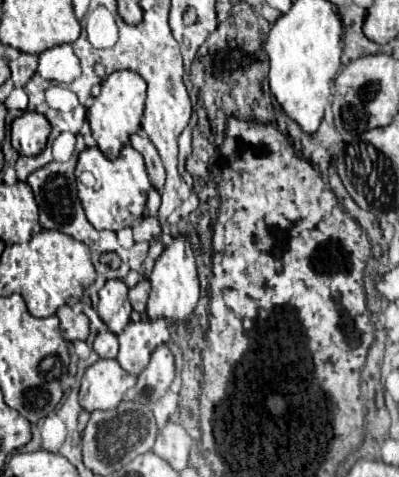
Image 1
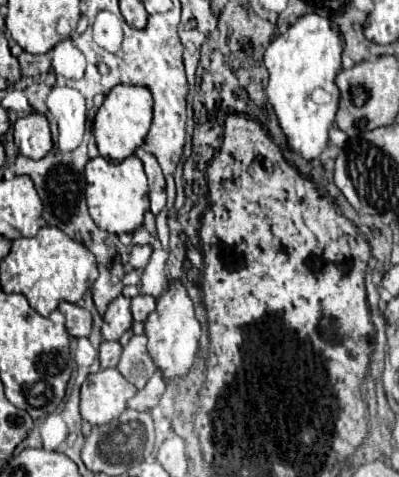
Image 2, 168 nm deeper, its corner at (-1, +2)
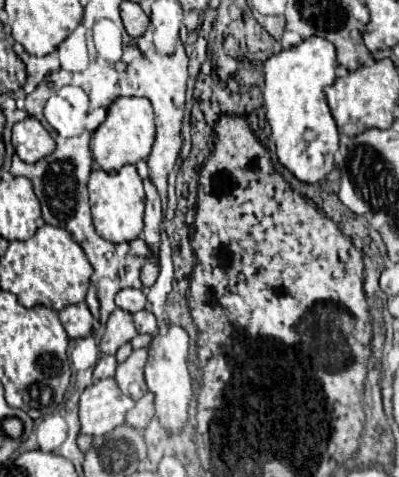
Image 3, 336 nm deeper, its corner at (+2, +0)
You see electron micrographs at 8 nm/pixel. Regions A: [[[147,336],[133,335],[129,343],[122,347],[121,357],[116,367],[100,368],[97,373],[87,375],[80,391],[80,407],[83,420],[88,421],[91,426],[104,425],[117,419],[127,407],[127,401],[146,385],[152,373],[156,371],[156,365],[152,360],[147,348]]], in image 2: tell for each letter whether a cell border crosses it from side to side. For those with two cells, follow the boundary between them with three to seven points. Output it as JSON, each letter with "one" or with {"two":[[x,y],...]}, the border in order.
{"A":{"two":[[115,368],[126,378],[137,389]]}}

